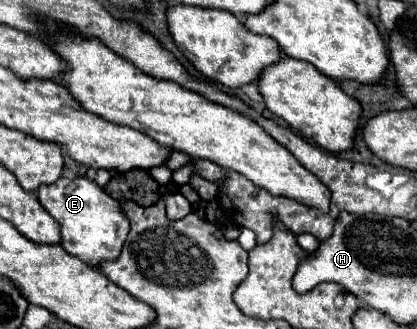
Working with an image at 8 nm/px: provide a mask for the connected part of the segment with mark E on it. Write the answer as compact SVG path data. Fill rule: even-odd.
M61 176L55 184L41 184L39 190L41 206L59 222L61 226L61 246L87 262L89 266L97 266L101 260L115 260L121 254L123 242L129 232L129 220L119 208L119 202L113 200L103 188L81 176L81 178L65 178Z

